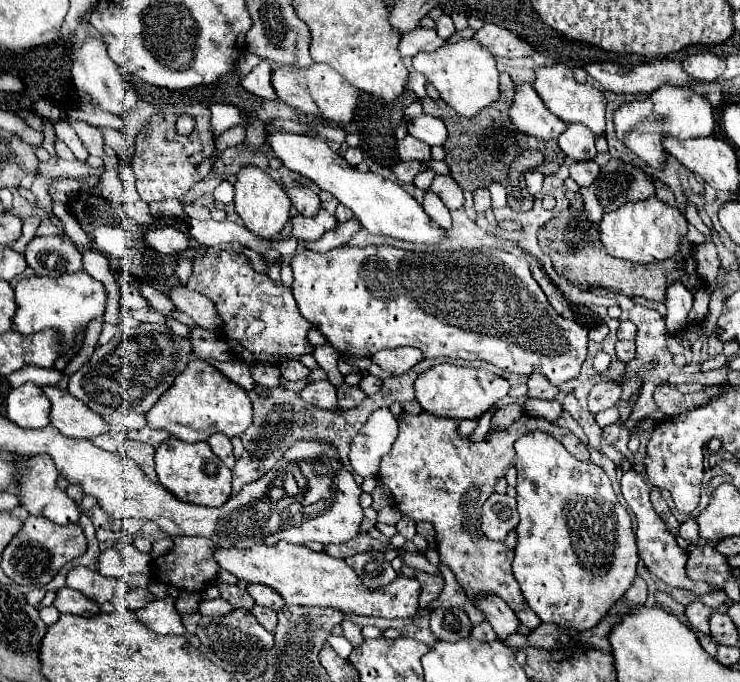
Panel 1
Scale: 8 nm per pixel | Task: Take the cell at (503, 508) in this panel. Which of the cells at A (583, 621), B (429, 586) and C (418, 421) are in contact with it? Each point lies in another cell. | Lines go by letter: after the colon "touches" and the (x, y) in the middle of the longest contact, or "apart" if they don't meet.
A: touches (517, 511)
B: apart
C: touches (480, 523)

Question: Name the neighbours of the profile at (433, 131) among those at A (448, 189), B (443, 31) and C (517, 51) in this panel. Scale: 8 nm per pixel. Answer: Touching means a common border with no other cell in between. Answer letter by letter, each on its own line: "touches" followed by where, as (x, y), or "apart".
A: apart
B: apart
C: apart

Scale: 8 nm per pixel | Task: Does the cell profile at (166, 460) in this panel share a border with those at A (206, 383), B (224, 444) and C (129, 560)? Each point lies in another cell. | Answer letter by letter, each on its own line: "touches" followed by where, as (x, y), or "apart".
A: touches (187, 441)
B: touches (217, 456)
C: apart

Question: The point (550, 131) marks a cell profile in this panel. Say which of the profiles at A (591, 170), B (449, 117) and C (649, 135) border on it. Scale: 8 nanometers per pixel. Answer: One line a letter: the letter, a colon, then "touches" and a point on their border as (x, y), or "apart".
A: apart
B: touches (516, 129)
C: apart

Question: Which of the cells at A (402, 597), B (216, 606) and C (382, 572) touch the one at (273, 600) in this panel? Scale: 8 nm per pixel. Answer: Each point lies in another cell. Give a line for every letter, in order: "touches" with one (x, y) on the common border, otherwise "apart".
A: touches (272, 588)
B: apart
C: apart

